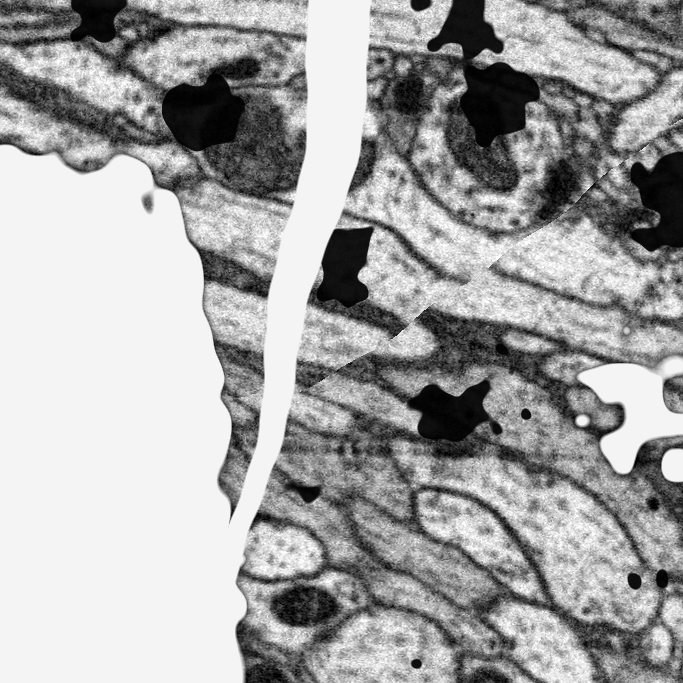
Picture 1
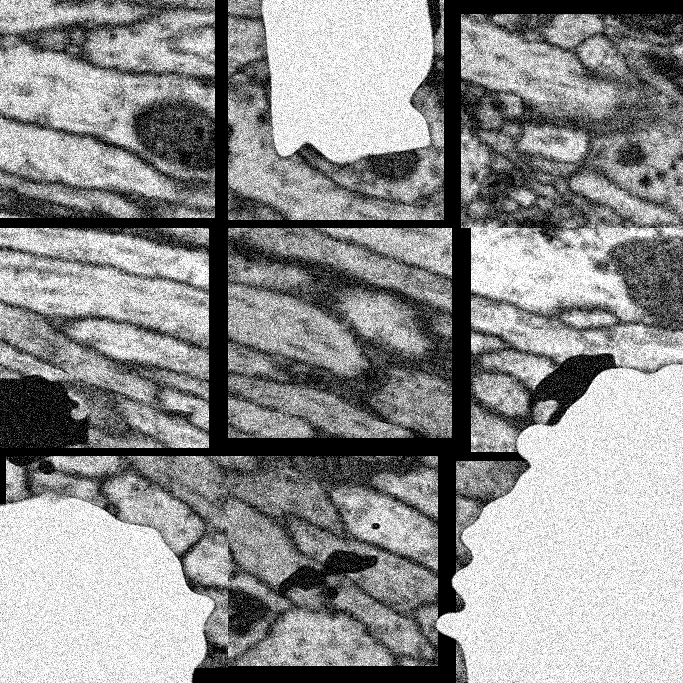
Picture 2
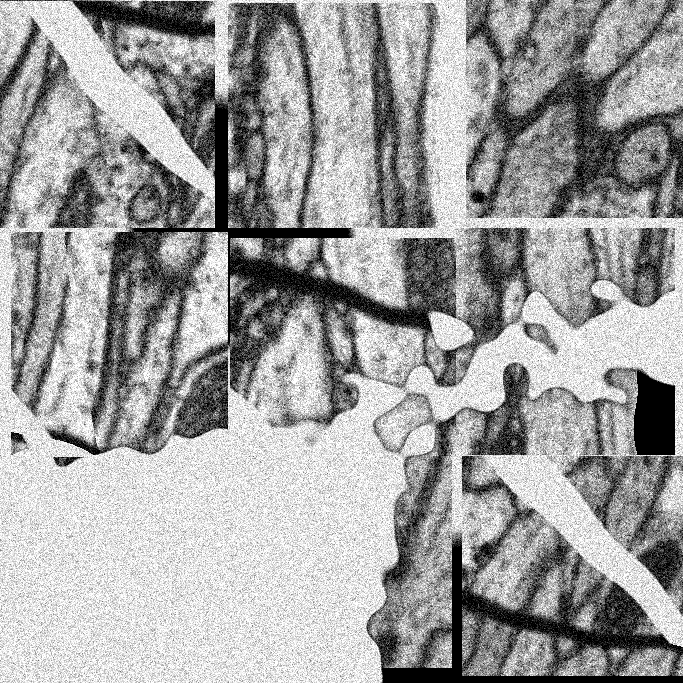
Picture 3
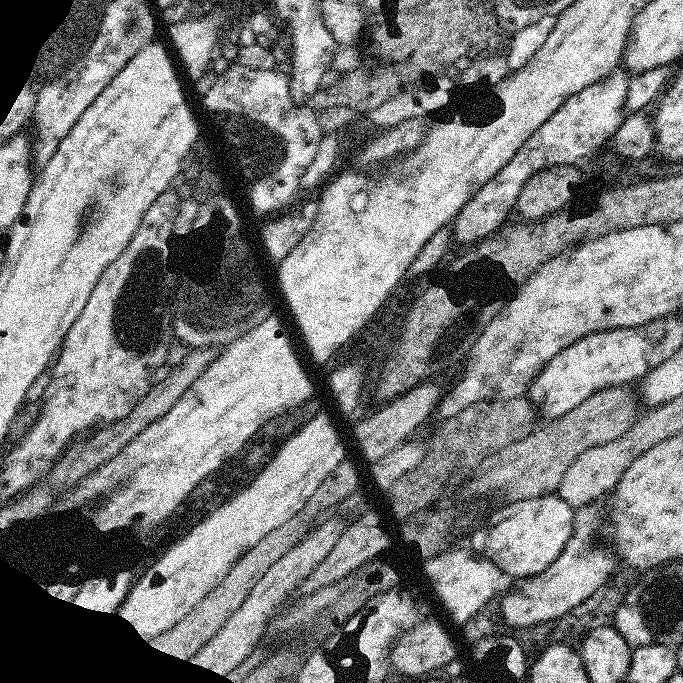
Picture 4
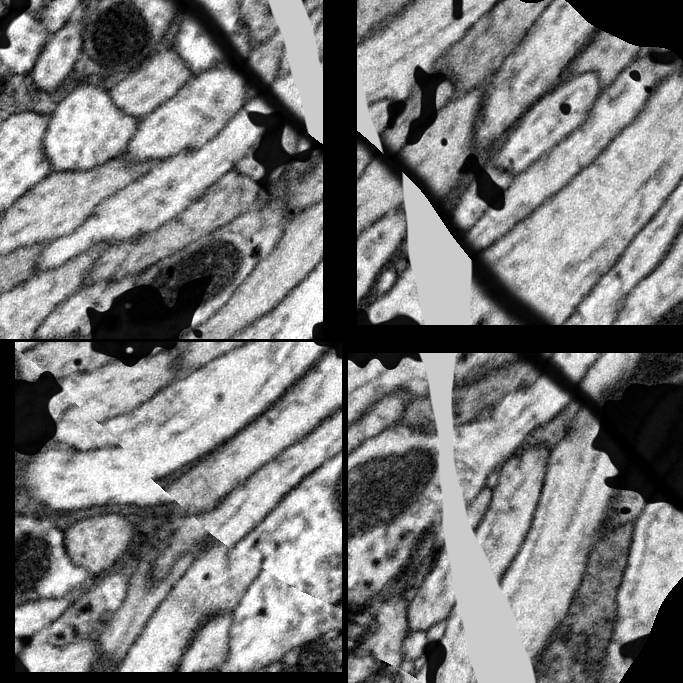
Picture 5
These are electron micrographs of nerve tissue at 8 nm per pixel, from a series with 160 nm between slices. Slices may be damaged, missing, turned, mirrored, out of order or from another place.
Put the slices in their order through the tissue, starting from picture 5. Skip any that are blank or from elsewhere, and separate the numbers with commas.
5, 3, 2, 1, 4

